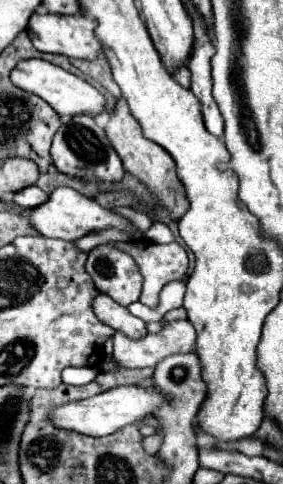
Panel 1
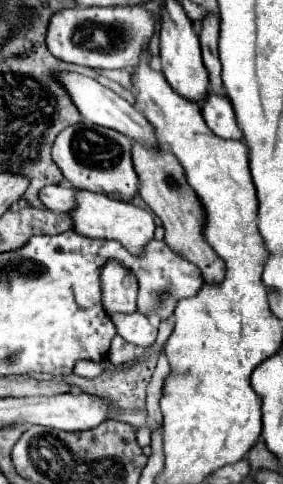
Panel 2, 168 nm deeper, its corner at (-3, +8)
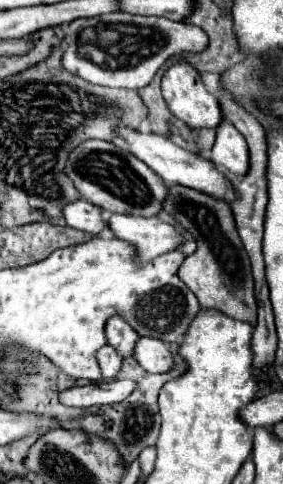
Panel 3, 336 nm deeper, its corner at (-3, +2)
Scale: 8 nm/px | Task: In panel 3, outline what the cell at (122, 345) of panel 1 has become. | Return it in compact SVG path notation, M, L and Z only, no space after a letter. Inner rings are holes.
M105 344L99 352L97 352L97 360L99 360L99 366L103 370L103 378L107 380L113 380L119 370L121 370L121 364L123 364L123 358L117 354L117 350L113 350L113 346Z

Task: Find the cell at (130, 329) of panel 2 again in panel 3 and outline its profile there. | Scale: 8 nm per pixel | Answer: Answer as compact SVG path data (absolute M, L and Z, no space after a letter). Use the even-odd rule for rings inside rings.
M141 336L135 342L135 350L133 350L133 358L149 372L167 372L173 366L171 360L171 352L169 348L151 336Z

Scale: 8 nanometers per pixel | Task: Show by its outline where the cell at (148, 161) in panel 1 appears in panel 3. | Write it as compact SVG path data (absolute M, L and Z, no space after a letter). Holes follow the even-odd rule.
M169 186L163 200L163 210L169 212L197 242L197 250L189 254L179 266L179 278L195 292L197 300L205 308L217 308L231 318L257 322L257 304L253 296L253 278L249 270L249 256L241 246L237 226L227 202L221 202L199 190L187 186Z

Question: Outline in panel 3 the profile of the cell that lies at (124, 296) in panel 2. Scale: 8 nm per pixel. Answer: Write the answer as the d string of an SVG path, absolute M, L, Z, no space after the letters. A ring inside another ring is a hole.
M111 316L107 320L107 342L125 358L125 356L133 356L133 346L139 338L139 334L131 328L131 324L121 318L121 316Z

